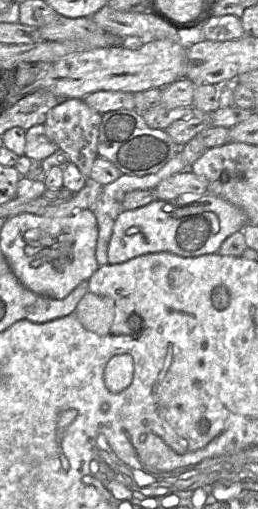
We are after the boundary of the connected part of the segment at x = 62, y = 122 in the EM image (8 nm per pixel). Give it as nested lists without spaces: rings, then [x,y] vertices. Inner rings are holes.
[[[69,98],[50,109],[44,123],[48,135],[69,156],[69,162],[77,166],[88,180],[93,163],[98,158],[97,144],[101,122],[102,114],[89,107],[82,98]]]

